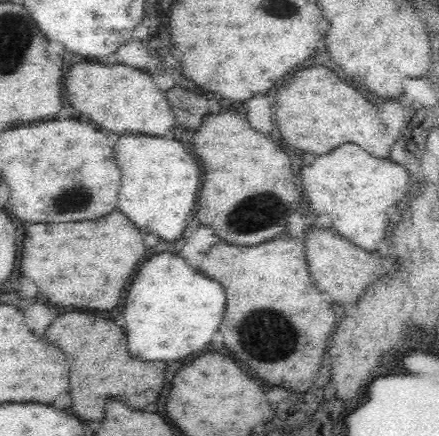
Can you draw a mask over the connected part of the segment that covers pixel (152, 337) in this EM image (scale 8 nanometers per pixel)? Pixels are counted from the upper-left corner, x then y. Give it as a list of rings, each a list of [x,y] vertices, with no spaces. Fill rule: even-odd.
[[[168,251],[146,259],[132,279],[136,281],[130,287],[124,309],[126,343],[132,357],[142,361],[177,361],[210,343],[226,303],[221,283]]]

